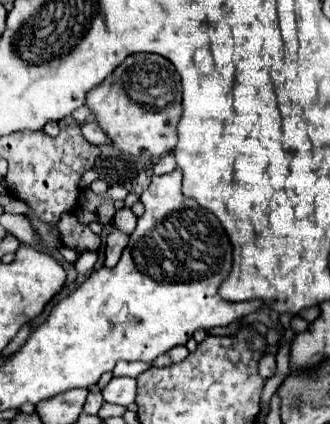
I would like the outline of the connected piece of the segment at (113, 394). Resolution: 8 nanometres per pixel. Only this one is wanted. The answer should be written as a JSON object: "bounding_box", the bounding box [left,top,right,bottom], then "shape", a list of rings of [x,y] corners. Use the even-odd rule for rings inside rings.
{"bounding_box":[103,378,137,406],"shape":[[[113,378],[103,388],[103,400],[109,404],[129,406],[135,402],[137,396],[137,380],[135,378]]]}

